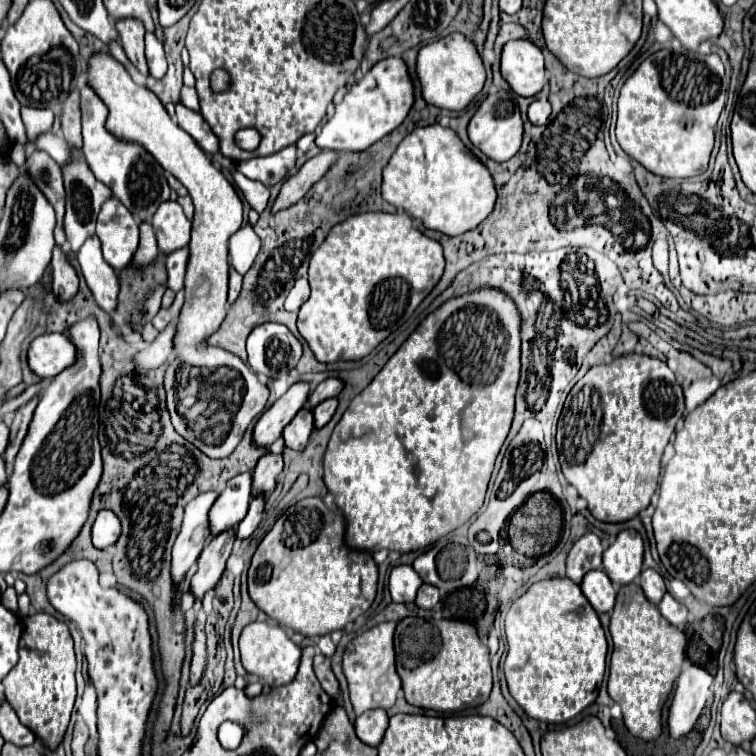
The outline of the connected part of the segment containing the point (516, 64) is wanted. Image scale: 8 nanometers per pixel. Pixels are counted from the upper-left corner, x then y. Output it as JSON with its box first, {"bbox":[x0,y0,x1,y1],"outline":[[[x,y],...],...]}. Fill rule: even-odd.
{"bbox":[502,39,546,97],"outline":[[[528,39],[508,41],[502,51],[502,77],[520,97],[534,97],[546,85],[542,51]]]}

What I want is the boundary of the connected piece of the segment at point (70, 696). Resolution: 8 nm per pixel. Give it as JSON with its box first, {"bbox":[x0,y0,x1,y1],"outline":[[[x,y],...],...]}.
{"bbox":[4,613,76,747],"outline":[[[48,613],[28,615],[24,619],[24,631],[20,639],[20,661],[4,677],[6,701],[14,707],[20,721],[30,727],[46,747],[58,747],[70,721],[70,713],[76,699],[76,657],[70,631],[66,623]]]}

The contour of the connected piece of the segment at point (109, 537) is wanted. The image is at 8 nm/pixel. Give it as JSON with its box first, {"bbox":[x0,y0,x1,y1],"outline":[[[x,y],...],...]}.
{"bbox":[92,511,120,549],"outline":[[[98,511],[92,525],[92,543],[98,549],[106,549],[120,537],[120,519],[112,511]]]}

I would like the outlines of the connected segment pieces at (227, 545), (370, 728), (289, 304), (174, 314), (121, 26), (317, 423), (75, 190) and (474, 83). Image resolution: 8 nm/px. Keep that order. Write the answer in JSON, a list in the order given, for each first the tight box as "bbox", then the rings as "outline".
[{"bbox":[190,531,234,601],"outline":[[[224,531],[222,535],[216,535],[210,539],[210,543],[204,547],[204,551],[198,557],[196,571],[190,577],[190,593],[194,595],[194,601],[200,601],[210,589],[214,589],[224,573],[224,565],[230,557],[234,545],[234,531]]]},{"bbox":[354,709,388,747],"outline":[[[370,709],[356,717],[354,727],[356,727],[356,735],[362,743],[366,743],[370,747],[378,747],[378,743],[384,737],[384,731],[388,727],[388,715],[384,709]]]},{"bbox":[284,277,310,313],"outline":[[[302,277],[302,279],[296,281],[296,285],[290,289],[290,293],[288,293],[286,301],[284,301],[286,311],[294,311],[296,313],[304,305],[304,301],[308,297],[310,297],[310,285],[308,285],[308,279]]]},{"bbox":[152,289,185,331],"outline":[[[182,289],[176,294],[172,307],[168,307],[168,309],[160,309],[160,311],[158,311],[158,315],[152,319],[152,325],[154,325],[158,331],[162,331],[170,321],[177,319],[182,305],[184,304],[184,299],[185,293],[184,289]]]},{"bbox":[116,19,148,75],"outline":[[[120,19],[116,23],[116,29],[118,29],[118,37],[122,35],[120,43],[126,51],[126,57],[140,73],[148,75],[148,65],[144,55],[144,25],[138,23],[138,19]]]},{"bbox":[312,399,338,429],"outline":[[[326,399],[326,401],[322,401],[320,405],[316,405],[316,407],[314,407],[314,413],[312,413],[312,415],[314,415],[314,427],[316,427],[316,429],[324,427],[324,425],[332,419],[336,407],[338,407],[338,401],[336,401],[336,399]]]},{"bbox":[62,151,112,251],"outline":[[[72,151],[74,153],[74,161],[68,163],[62,173],[64,173],[64,187],[66,187],[66,215],[64,215],[64,231],[66,231],[66,241],[70,251],[78,251],[82,247],[82,243],[86,241],[86,237],[94,235],[94,227],[96,227],[96,215],[100,211],[100,205],[112,195],[112,191],[100,183],[90,167],[86,165],[84,157],[80,151]]]},{"bbox":[418,33,486,111],"outline":[[[450,33],[420,49],[418,77],[422,83],[422,95],[430,105],[450,111],[462,111],[482,91],[486,81],[486,69],[474,41],[470,41],[462,33]]]}]

